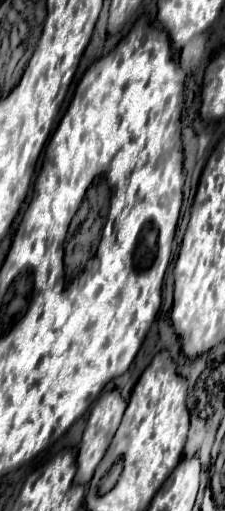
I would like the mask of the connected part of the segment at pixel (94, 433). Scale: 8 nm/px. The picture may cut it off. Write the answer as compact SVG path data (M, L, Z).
M117 389L103 393L97 399L97 403L93 405L85 431L83 431L81 447L79 447L75 483L85 485L91 481L95 467L99 465L105 449L109 447L109 443L121 423L125 407L127 407L127 403L123 401L123 397L119 395Z

